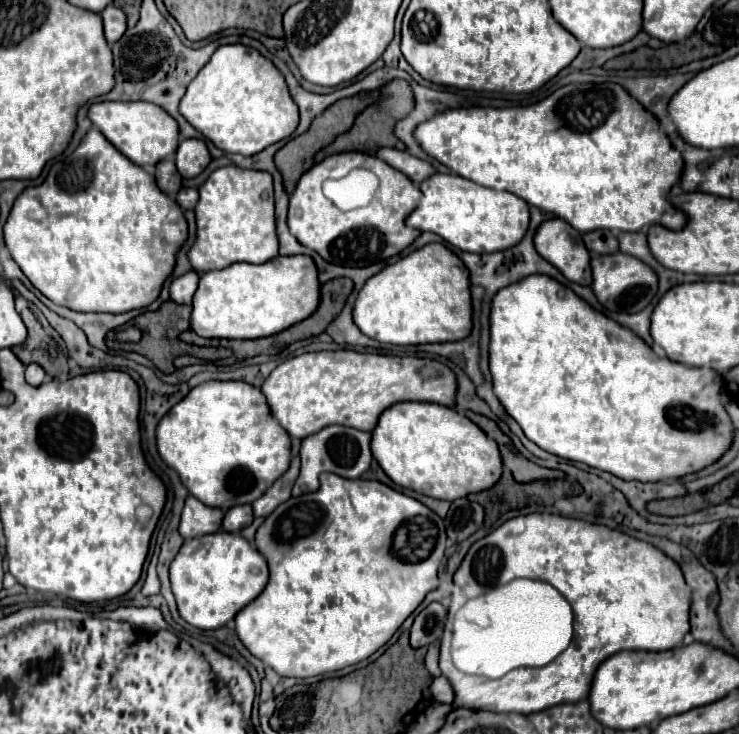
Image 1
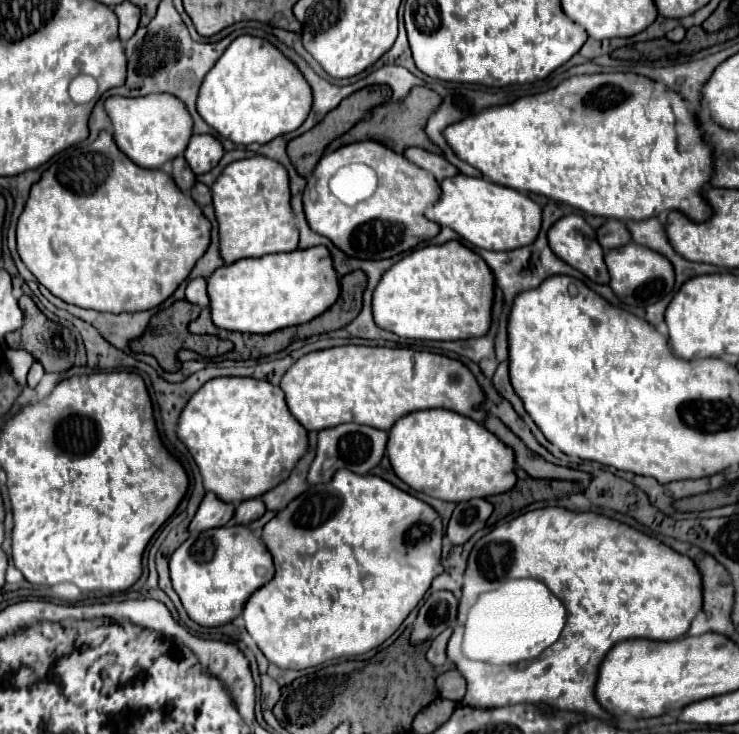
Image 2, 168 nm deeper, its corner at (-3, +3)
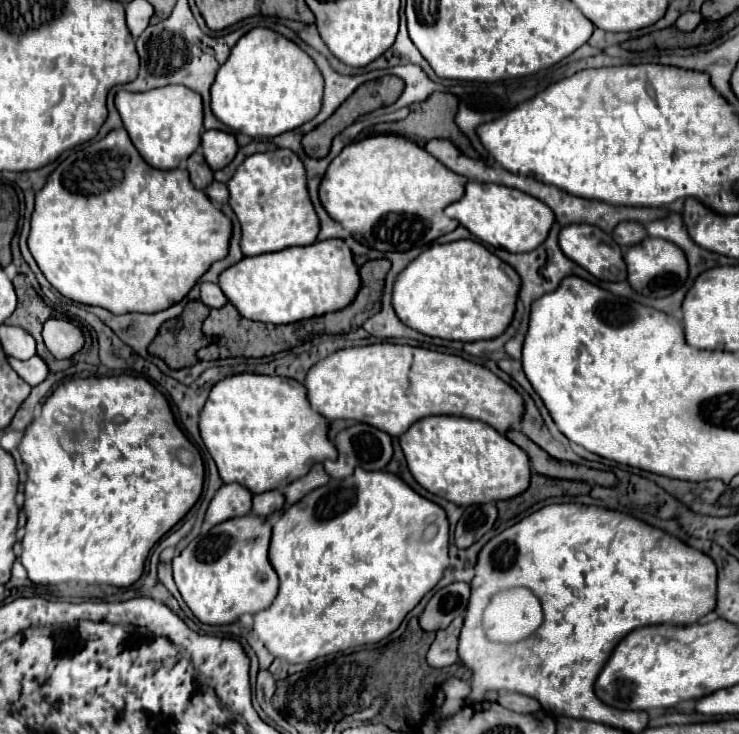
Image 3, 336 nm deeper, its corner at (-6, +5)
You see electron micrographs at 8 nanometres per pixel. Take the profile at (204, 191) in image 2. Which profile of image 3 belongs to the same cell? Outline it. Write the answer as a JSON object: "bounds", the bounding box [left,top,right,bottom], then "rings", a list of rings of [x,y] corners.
{"bounds":[204,181,228,205],"rings":[[[212,181],[204,191],[206,191],[206,195],[210,197],[210,201],[216,203],[216,205],[222,205],[222,203],[228,201],[228,193],[226,193],[226,185],[224,185],[224,183]]]}

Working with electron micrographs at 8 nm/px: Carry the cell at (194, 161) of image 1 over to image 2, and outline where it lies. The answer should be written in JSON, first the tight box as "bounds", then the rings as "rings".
{"bounds":[185,135,223,175],"rings":[[[193,135],[185,151],[185,159],[195,175],[211,171],[223,157],[223,145],[213,135]]]}

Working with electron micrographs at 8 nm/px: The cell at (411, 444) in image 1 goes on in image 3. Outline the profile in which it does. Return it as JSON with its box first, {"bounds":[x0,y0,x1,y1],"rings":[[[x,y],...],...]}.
{"bounds":[400,415,530,505],"rings":[[[456,415],[422,417],[400,437],[412,477],[430,493],[456,505],[510,499],[526,491],[530,483],[530,461],[526,453],[490,425]]]}

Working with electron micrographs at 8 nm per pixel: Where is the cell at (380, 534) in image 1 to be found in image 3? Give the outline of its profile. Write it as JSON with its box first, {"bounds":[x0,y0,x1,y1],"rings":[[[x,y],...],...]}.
{"bounds":[254,469,448,663],"rings":[[[354,469],[354,473],[346,479],[332,479],[328,485],[314,489],[306,497],[302,497],[298,503],[290,505],[284,515],[274,523],[272,527],[272,545],[270,545],[270,561],[280,577],[280,591],[270,607],[258,611],[254,615],[254,633],[260,637],[264,647],[278,659],[284,659],[288,663],[308,663],[318,657],[344,651],[358,645],[378,643],[384,637],[388,637],[392,631],[396,631],[406,617],[408,611],[412,611],[420,599],[442,579],[442,573],[446,569],[448,561],[448,519],[442,507],[436,503],[424,499],[416,491],[412,491],[400,477],[386,473],[386,471],[374,471],[366,473],[364,469]]]}

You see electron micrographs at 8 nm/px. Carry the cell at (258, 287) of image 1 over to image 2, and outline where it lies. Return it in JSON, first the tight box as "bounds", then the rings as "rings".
{"bounds":[207,245,339,333],"rings":[[[319,245],[311,249],[275,253],[257,259],[241,259],[231,265],[223,265],[207,279],[207,291],[211,299],[211,319],[217,327],[241,333],[273,333],[283,327],[307,323],[327,311],[339,297],[339,277],[333,267],[329,249]]]}

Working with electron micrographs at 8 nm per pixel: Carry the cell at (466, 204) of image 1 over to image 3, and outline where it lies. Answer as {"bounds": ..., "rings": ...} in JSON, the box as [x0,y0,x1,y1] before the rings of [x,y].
{"bounds":[444,181,554,253],"rings":[[[468,181],[464,185],[462,199],[448,205],[444,209],[444,215],[456,219],[482,243],[508,249],[510,253],[526,253],[530,249],[536,249],[546,239],[554,223],[554,213],[550,213],[550,209],[542,201],[512,187],[476,181]]]}

